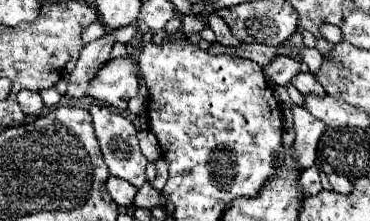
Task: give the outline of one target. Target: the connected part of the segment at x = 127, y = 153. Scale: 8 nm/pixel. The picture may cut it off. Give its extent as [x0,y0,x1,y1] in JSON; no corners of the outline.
[88,105,148,187]

